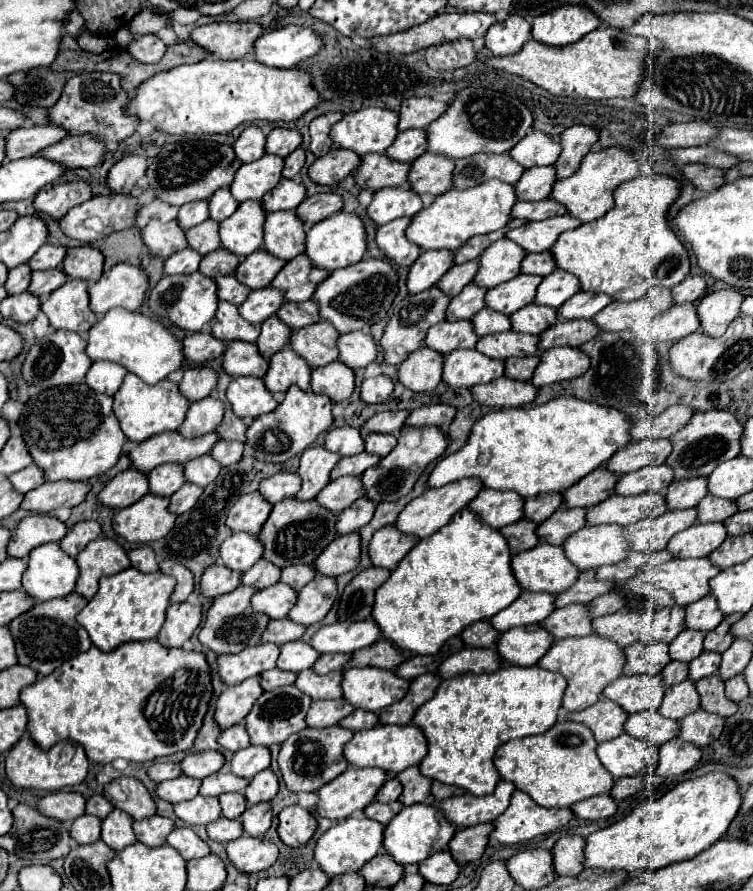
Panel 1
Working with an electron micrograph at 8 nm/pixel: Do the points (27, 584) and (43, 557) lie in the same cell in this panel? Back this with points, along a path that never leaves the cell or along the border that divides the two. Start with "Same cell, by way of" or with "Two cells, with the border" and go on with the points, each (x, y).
Same cell, by way of (43, 573)

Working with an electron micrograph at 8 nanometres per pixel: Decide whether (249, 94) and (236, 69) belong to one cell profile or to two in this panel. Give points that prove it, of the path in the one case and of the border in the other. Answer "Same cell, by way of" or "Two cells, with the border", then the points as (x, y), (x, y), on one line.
Same cell, by way of (245, 81)

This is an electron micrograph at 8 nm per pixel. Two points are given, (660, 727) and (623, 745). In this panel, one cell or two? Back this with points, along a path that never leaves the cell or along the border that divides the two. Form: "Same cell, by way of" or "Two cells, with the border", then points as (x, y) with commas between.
Two cells, with the border (624, 733), (629, 734), (632, 738), (636, 738), (636, 740), (643, 740), (652, 746), (659, 747)

